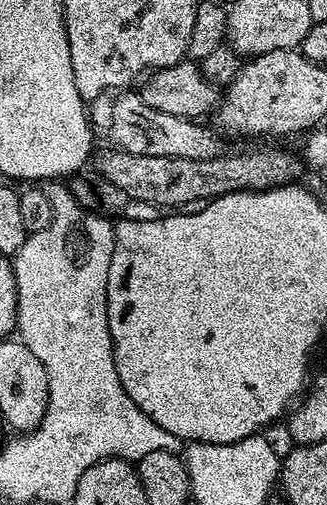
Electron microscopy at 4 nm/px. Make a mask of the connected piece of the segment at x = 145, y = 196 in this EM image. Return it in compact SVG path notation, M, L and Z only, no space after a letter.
M108 148L108 151L95 157L96 168L99 174L116 189L126 195L129 201L142 201L163 208L180 208L191 200L206 199L211 201L222 195L232 194L234 191L266 191L279 186L282 181L298 174L298 162L284 154L263 154L260 148L253 152L240 155L218 157L207 160L189 160L186 157L138 156L137 153L127 153L119 148Z

